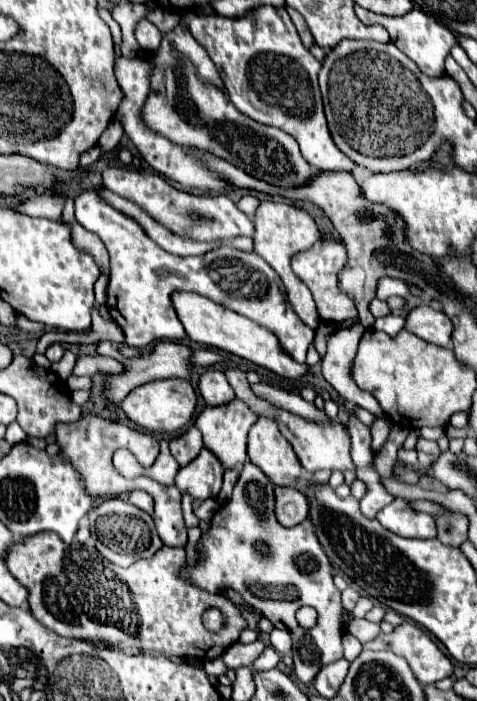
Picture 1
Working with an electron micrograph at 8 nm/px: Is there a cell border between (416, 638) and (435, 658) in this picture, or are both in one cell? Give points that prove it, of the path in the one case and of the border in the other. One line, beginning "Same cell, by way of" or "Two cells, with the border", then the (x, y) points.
Same cell, by way of (425, 646)

